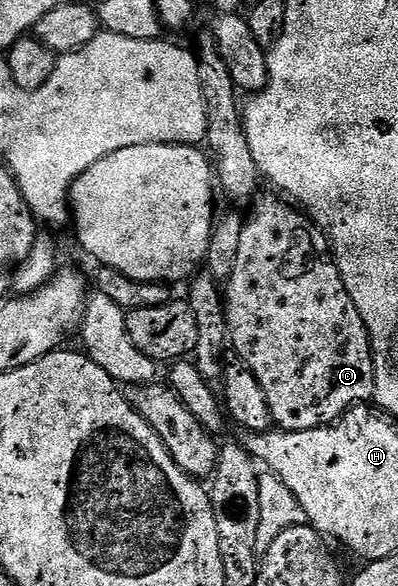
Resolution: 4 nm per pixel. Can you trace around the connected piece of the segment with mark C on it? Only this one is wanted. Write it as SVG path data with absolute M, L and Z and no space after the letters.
M283 200L276 201L272 205L272 217L260 213L257 217L248 217L244 223L244 229L240 233L238 243L238 263L234 263L232 274L226 282L226 300L224 302L225 319L228 323L228 334L231 348L234 347L235 356L241 357L254 371L254 379L266 391L266 403L270 403L270 415L273 422L281 430L295 431L297 429L317 429L323 425L331 425L337 421L347 409L353 409L356 405L371 402L376 396L376 372L372 362L372 341L368 338L366 327L362 323L362 315L358 307L354 307L354 299L346 291L346 283L340 274L340 266L332 251L332 243L328 236L319 229L307 213L297 212L295 208L287 209Z

